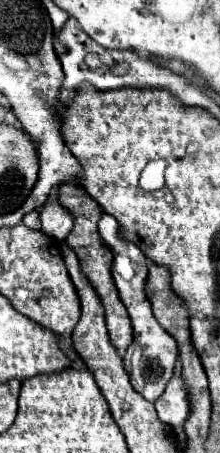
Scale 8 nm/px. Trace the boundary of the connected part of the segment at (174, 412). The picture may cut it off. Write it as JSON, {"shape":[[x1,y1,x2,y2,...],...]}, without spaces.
{"shape":[[178,375,172,377,166,391,162,393,162,397,154,405,156,405,158,417,166,425,172,425,172,427,184,425,184,421,188,417,188,397,186,397,182,379]]}

